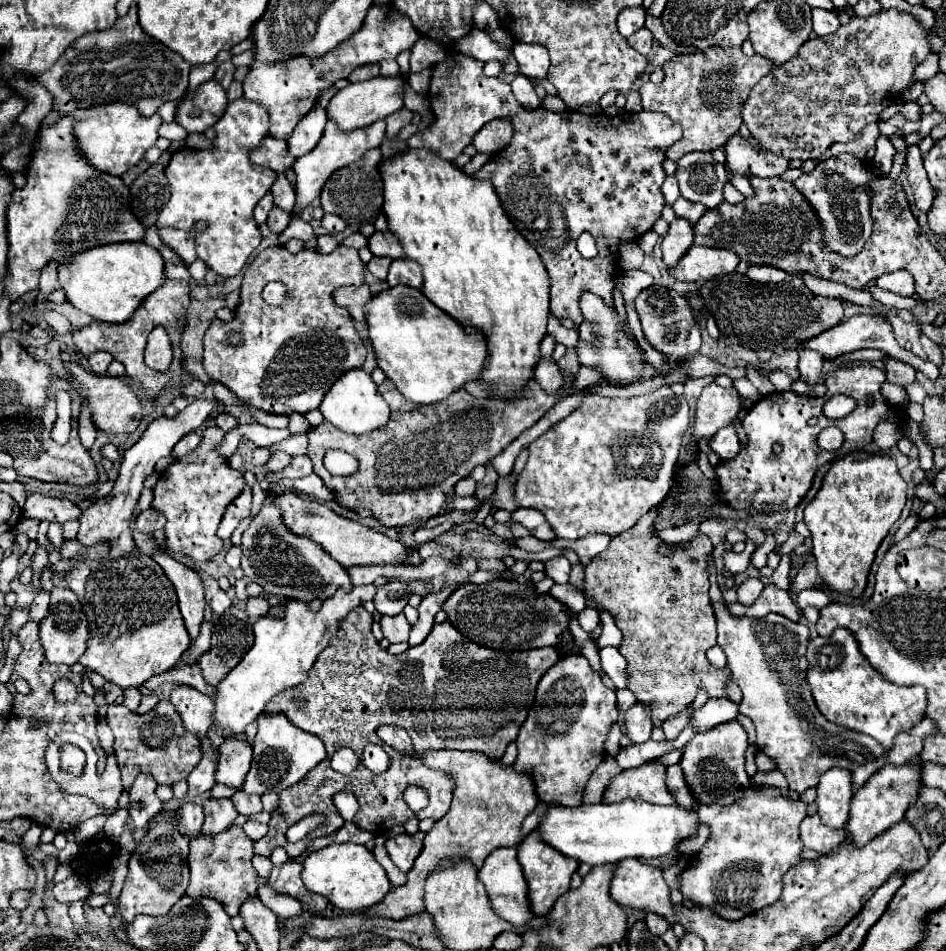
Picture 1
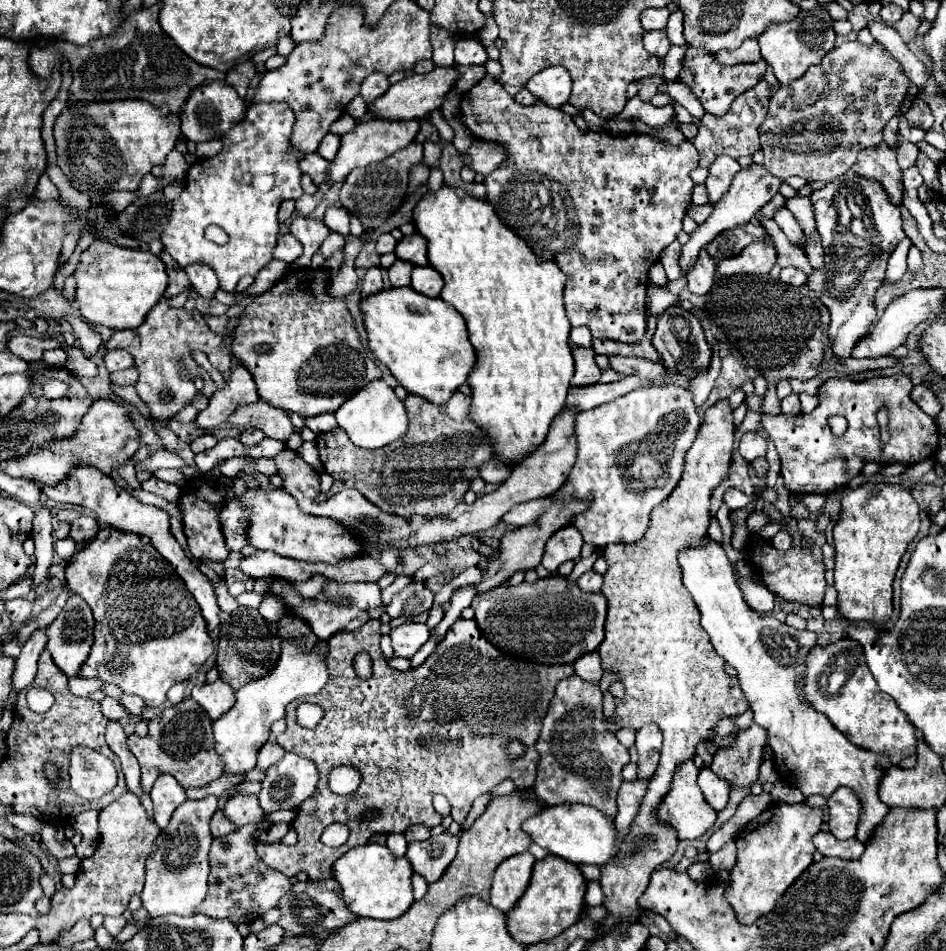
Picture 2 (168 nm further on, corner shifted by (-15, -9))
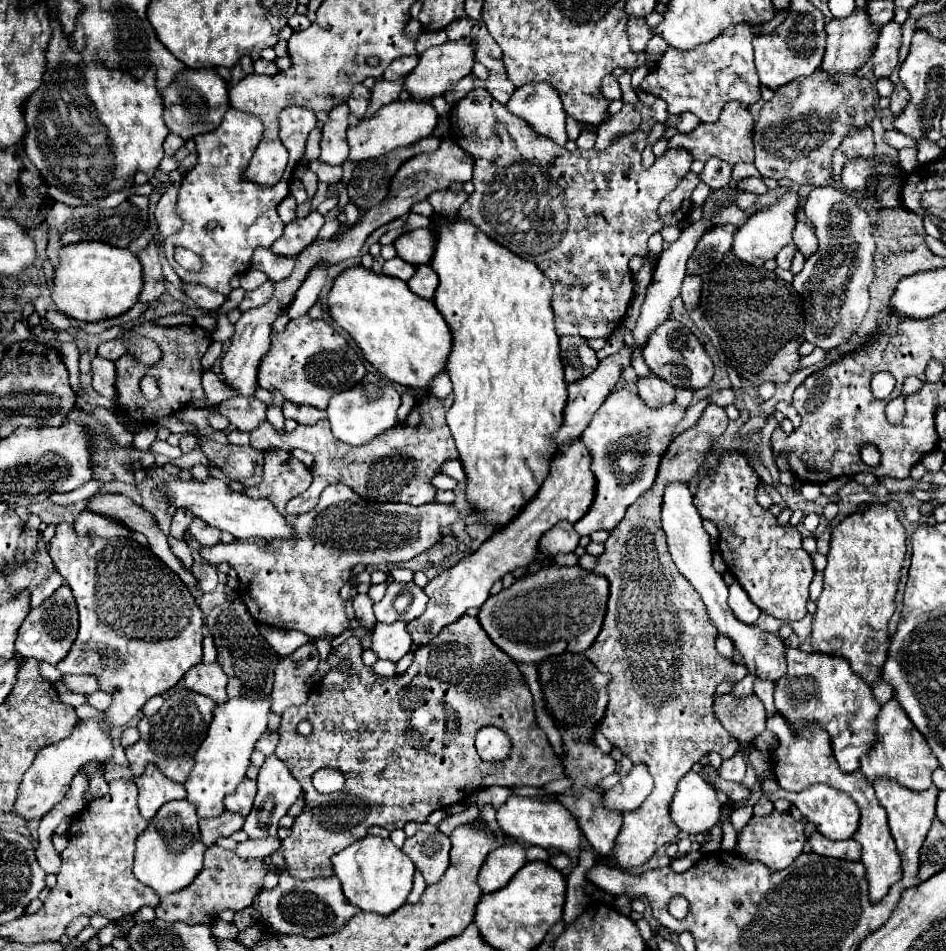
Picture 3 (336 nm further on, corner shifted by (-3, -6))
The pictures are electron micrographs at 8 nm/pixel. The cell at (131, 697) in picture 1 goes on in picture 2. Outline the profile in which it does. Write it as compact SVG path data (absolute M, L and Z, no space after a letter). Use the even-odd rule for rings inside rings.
M122 695L120 705L130 713L130 715L140 715L144 709L144 701L138 695Z

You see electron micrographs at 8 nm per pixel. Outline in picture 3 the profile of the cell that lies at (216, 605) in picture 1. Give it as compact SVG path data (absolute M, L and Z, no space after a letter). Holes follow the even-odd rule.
M194 564L192 574L196 576L202 592L214 592L214 588L218 586L218 570L210 564Z

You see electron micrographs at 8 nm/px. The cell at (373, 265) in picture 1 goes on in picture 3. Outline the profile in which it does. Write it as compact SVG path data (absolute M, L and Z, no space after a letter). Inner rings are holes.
M396 256L396 258L384 262L382 274L386 274L386 276L394 276L394 278L400 278L400 280L408 282L408 280L412 278L412 274L414 274L414 266L408 264L408 262L404 262L402 258Z

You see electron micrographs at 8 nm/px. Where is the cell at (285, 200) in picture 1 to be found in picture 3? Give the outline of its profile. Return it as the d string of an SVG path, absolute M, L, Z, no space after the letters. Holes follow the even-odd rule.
M316 210L310 212L306 218L296 218L284 226L284 234L280 240L272 244L272 252L280 256L294 256L300 254L308 244L314 242L318 230L324 224L324 216L318 214Z

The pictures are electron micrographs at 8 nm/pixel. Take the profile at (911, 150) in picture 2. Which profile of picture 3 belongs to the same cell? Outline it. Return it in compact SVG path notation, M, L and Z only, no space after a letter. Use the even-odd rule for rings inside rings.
M904 148L904 150L898 150L898 162L900 162L900 168L904 172L912 172L916 166L918 166L918 160L916 160L916 150L914 148Z

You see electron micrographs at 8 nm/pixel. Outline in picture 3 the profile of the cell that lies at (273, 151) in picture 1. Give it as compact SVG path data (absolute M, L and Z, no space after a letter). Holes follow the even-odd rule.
M312 160L308 168L318 176L320 182L326 182L326 184L336 184L342 176L342 166L330 166L322 160Z

